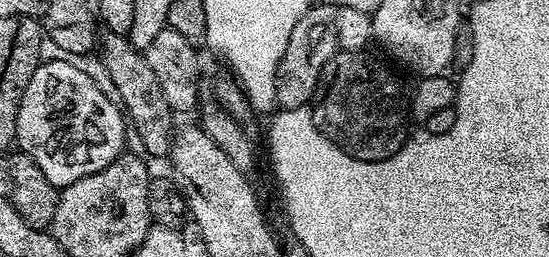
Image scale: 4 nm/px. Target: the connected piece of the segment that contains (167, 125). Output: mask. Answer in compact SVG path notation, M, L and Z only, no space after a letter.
M106 32L104 36L99 41L99 59L103 63L103 67L107 67L107 75L111 75L111 83L115 83L115 88L119 91L120 108L123 110L128 124L139 135L139 139L143 139L145 153L150 158L152 158L151 156L161 157L161 159L168 158L169 148L173 145L175 114L167 103L167 99L163 99L159 79L155 79L155 71L151 71L151 67L147 67L144 52L137 50L129 42L126 34Z

